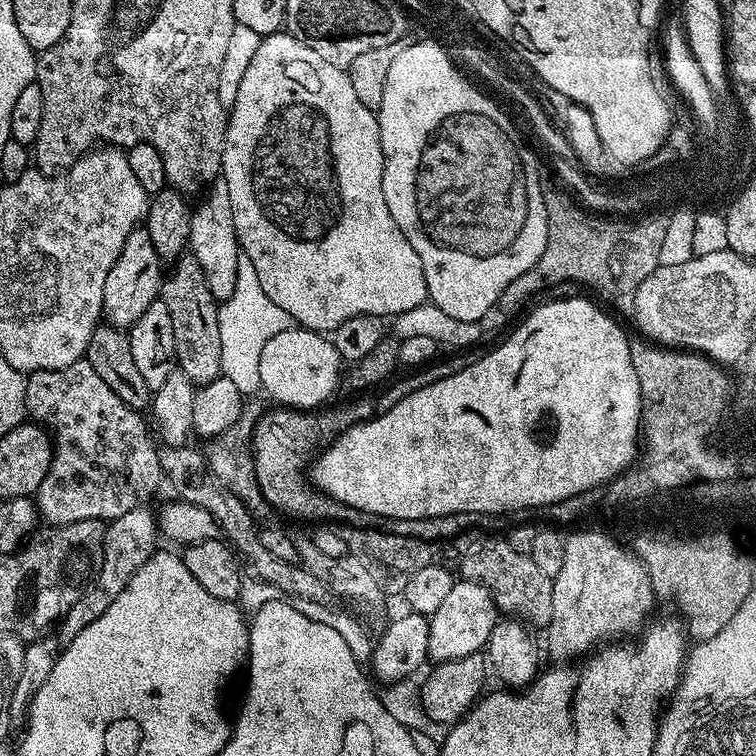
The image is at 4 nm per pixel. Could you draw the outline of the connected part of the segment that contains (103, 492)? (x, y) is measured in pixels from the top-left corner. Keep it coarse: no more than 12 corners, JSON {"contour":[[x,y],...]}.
{"contour":[[87,358],[31,373],[52,465],[45,525],[117,520],[162,484],[158,448]]}

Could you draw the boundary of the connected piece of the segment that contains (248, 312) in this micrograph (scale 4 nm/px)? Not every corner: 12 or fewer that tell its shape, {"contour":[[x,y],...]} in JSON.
{"contour":[[241,255],[218,308],[220,375],[255,397],[262,346],[293,327]]}

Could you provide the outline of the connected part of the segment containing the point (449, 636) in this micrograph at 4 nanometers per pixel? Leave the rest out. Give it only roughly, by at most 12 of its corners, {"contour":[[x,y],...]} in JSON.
{"contour":[[457,579],[428,621],[428,660],[483,653],[498,609]]}

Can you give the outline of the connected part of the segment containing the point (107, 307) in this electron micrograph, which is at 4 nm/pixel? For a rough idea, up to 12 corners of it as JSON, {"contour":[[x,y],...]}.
{"contour":[[135,228],[106,274],[102,316],[130,330],[160,295],[165,269]]}

